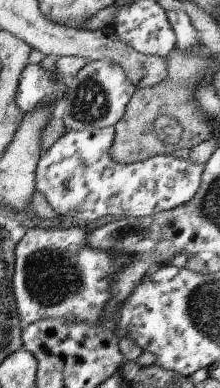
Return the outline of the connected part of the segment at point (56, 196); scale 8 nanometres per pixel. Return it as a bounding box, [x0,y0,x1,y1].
[35,126,203,223]

